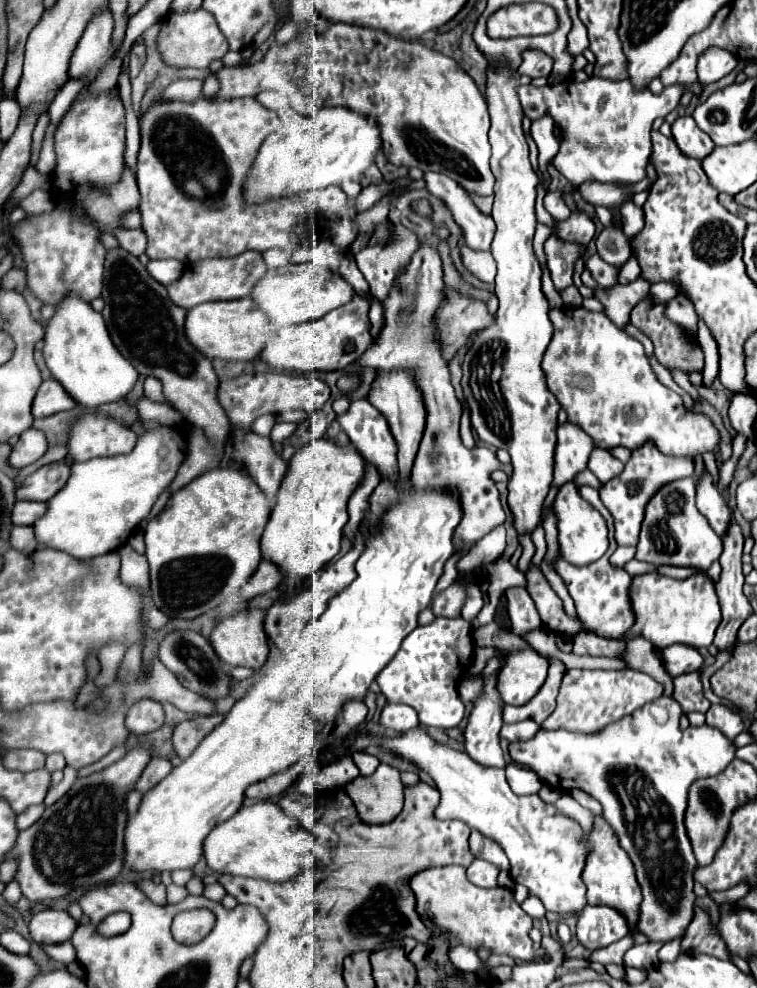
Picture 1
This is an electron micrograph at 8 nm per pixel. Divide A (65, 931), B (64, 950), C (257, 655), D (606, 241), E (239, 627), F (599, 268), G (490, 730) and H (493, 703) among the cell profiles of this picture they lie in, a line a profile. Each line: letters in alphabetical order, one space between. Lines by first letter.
A
B
C E
D
F
G H

